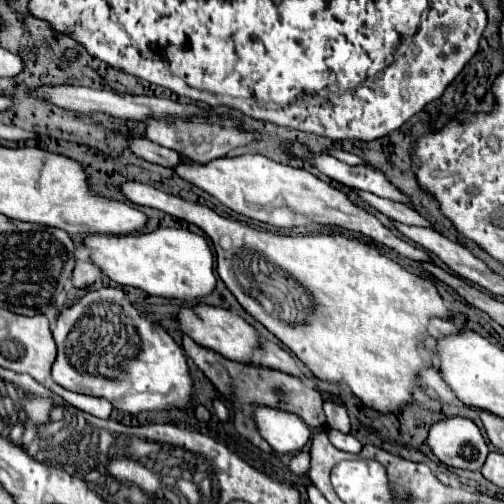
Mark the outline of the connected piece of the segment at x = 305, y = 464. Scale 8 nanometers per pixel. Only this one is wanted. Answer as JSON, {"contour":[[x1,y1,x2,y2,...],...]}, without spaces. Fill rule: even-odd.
{"contour":[[301,451,297,453,289,464,291,472,298,477,304,476,309,470,310,459,310,454,308,452]]}

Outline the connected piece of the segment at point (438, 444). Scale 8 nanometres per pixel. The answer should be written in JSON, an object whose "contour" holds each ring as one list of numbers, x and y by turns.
{"contour":[[459,416,433,424,427,442,443,464,459,470,481,470,489,454,477,424]]}

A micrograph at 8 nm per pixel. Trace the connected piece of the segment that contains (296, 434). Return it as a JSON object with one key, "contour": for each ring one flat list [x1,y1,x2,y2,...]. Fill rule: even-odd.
{"contour":[[258,406,255,409,255,422,261,436,279,454,299,452,311,439,309,426,301,418,295,418,283,410]]}

